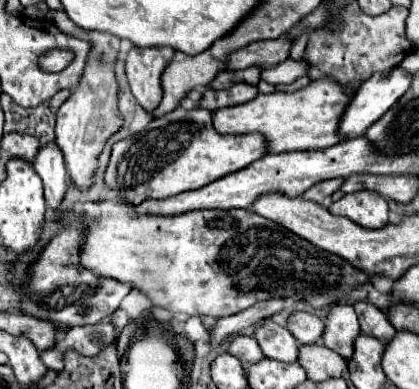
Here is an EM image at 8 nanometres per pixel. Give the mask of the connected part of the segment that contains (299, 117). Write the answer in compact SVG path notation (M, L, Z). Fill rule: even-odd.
M321 78L309 82L305 88L297 92L273 92L273 94L257 94L251 102L221 108L213 112L215 128L223 134L247 134L261 132L267 136L269 152L291 152L291 150L313 150L313 148L329 148L339 142L339 118L351 102L353 94L347 94L339 82L333 78Z

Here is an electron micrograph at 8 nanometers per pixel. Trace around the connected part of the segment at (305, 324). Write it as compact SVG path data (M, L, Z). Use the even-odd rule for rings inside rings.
M293 312L287 320L287 330L299 344L315 344L323 336L323 320L309 312Z

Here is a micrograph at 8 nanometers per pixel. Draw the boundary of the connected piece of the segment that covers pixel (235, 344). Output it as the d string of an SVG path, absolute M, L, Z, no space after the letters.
M235 334L235 338L231 338L231 344L229 344L229 350L227 350L231 356L239 358L241 362L259 362L263 360L263 352L259 350L255 338L249 338L249 336L241 336L241 334Z

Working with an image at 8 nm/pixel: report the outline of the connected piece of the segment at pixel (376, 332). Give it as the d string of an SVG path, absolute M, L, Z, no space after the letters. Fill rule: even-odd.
M357 300L357 302L353 302L353 308L357 312L359 326L361 326L363 334L375 336L381 342L389 342L395 336L397 330L391 326L387 316L377 306L373 306L369 302L363 302L363 300Z

